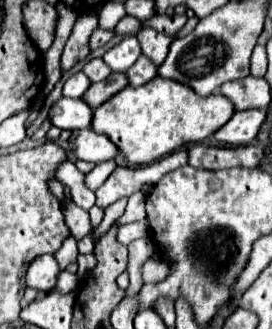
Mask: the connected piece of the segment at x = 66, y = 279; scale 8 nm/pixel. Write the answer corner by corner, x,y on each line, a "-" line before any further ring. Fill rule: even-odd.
60,272
56,288
50,290
50,292
72,292
72,288
76,286
76,282
78,282
78,278
76,278
74,274
70,274
70,272

